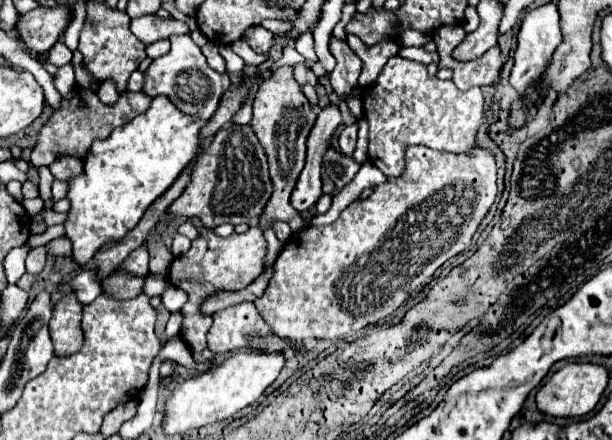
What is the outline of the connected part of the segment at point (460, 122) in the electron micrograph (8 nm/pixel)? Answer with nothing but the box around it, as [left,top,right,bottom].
[363,55,483,177]

